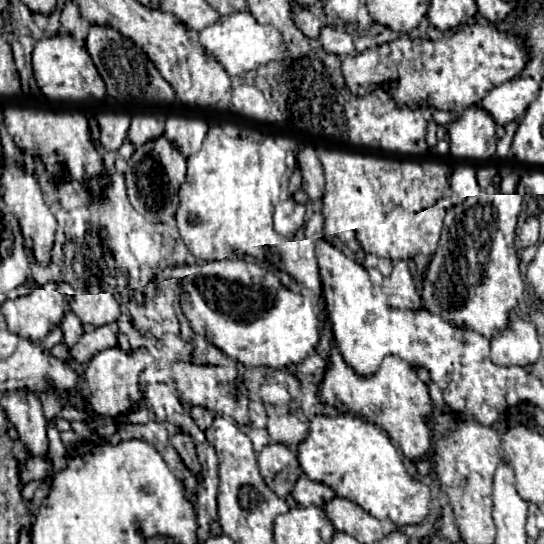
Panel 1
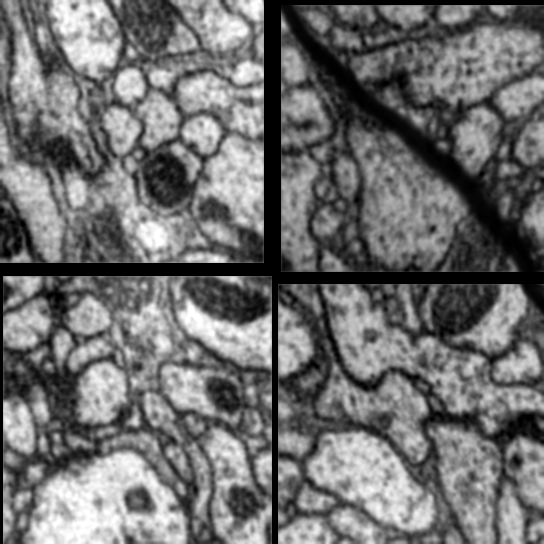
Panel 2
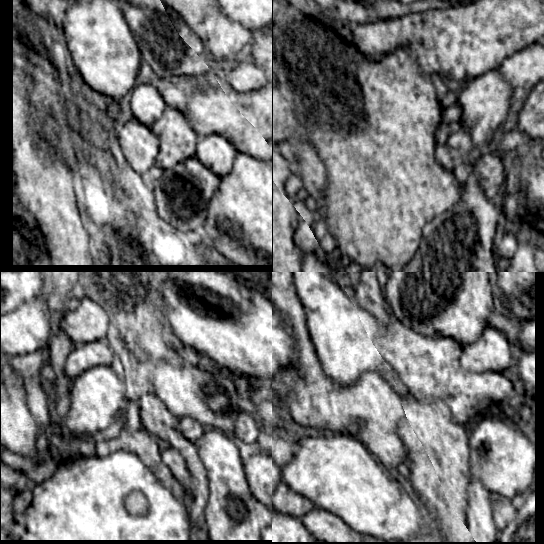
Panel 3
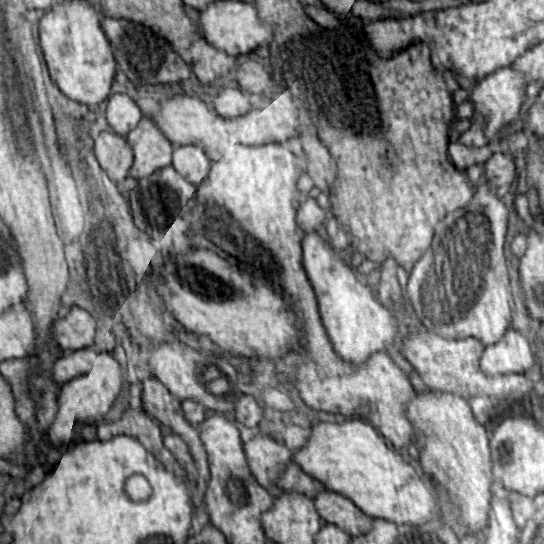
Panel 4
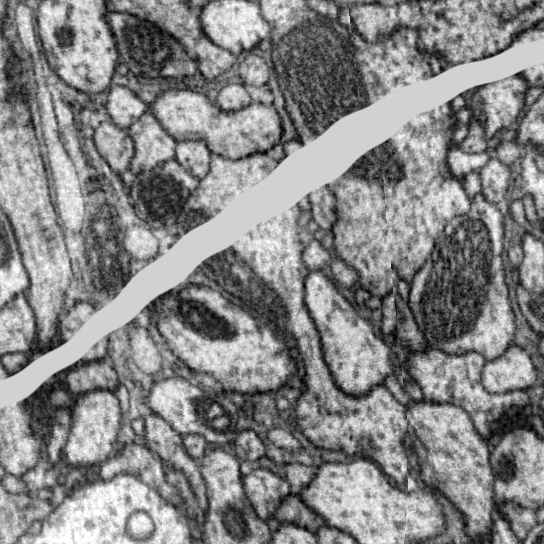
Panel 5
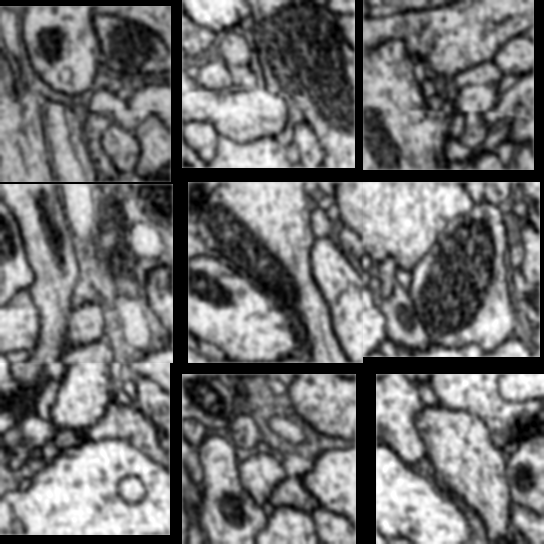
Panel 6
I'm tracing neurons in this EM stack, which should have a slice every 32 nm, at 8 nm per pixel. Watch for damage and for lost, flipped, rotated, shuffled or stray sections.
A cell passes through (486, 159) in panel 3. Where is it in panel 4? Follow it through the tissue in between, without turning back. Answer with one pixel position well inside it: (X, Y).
(500, 171)

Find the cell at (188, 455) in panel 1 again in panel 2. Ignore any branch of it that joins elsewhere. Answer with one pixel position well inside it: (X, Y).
(174, 452)

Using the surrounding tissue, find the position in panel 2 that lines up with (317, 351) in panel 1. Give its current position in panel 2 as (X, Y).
(318, 368)

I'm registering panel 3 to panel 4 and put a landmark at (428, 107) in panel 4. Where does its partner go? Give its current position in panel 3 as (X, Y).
(416, 109)

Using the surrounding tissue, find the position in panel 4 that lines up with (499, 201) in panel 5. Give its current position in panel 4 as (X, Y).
(503, 196)

